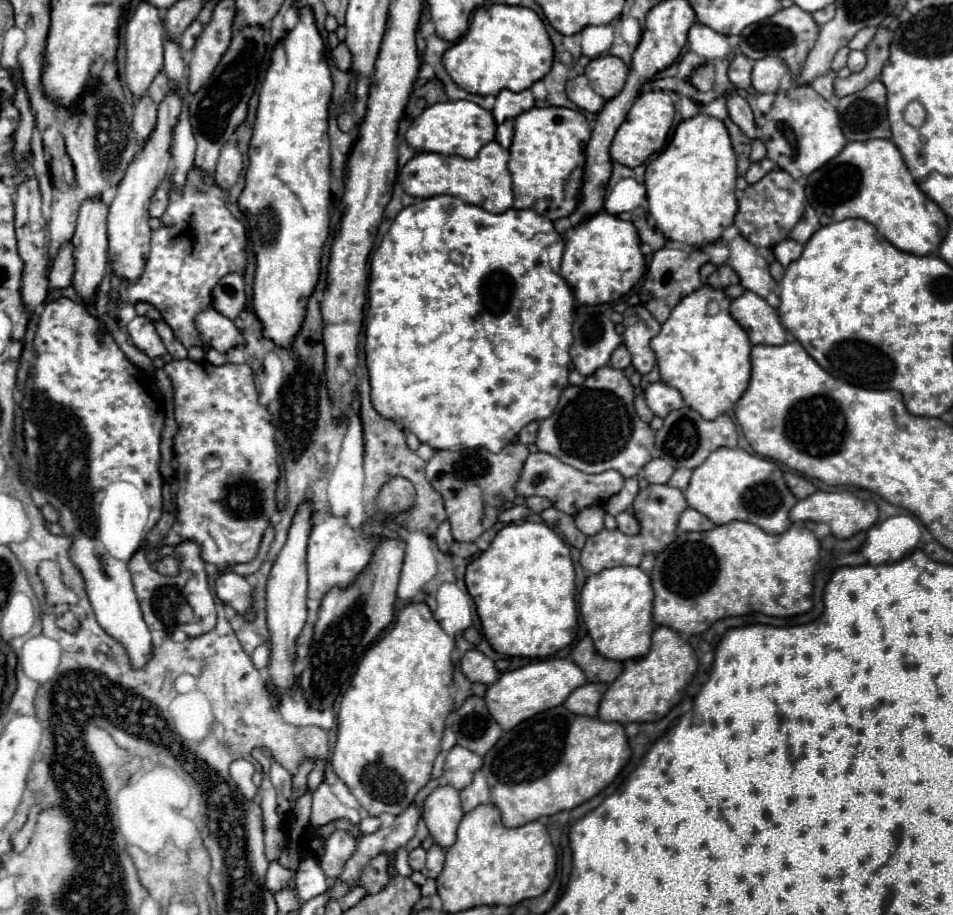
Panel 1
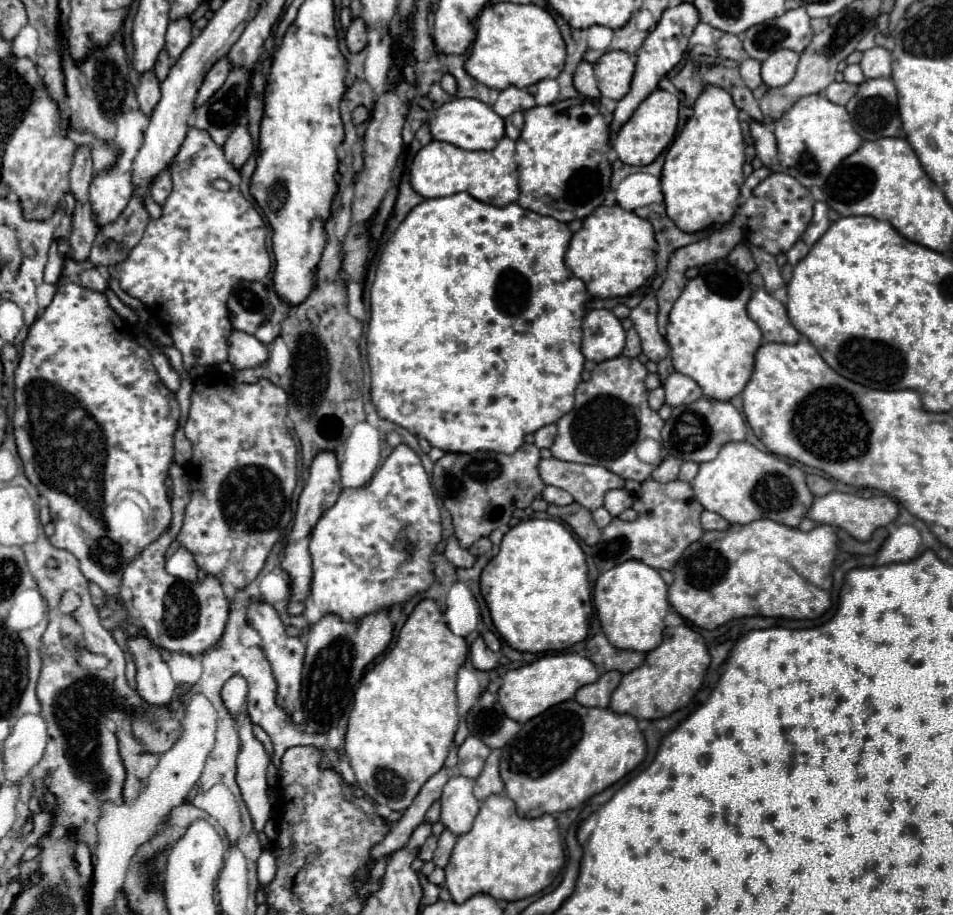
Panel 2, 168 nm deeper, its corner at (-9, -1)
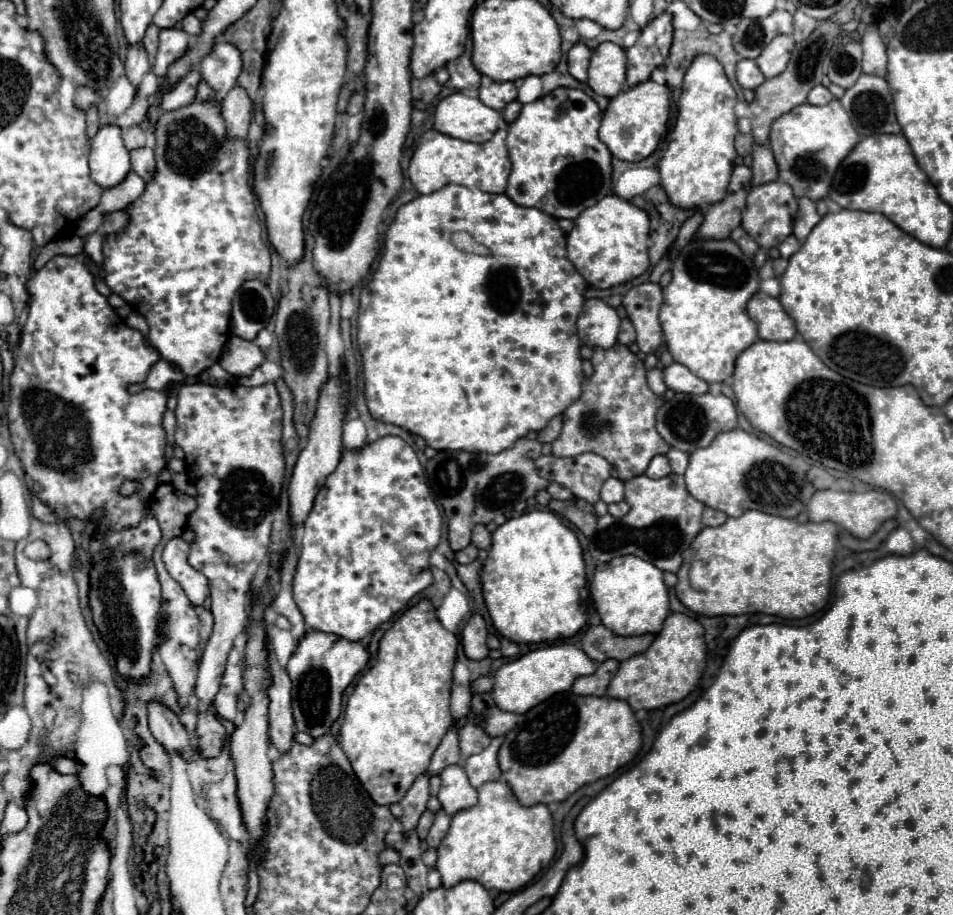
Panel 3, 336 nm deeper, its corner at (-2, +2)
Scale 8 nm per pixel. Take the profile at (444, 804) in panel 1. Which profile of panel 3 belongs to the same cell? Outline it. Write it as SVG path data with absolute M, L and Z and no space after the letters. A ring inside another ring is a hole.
M450 765L440 773L442 787L438 793L438 799L442 803L442 809L452 817L458 811L464 811L478 801L476 789L468 783L468 777L460 765Z

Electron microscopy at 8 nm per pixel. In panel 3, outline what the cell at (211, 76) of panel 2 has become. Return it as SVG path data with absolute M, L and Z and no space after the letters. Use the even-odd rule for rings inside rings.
M190 71L172 91L162 95L160 107L164 111L174 111L174 109L182 109L182 107L192 105L192 101L196 101L196 89L198 89L200 81L202 81L202 73Z

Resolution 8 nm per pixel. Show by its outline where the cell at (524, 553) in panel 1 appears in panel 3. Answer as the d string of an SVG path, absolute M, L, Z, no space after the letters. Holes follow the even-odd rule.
M532 511L506 521L492 533L492 547L480 573L484 601L496 631L514 643L552 643L574 637L588 619L590 595L578 537L552 511Z

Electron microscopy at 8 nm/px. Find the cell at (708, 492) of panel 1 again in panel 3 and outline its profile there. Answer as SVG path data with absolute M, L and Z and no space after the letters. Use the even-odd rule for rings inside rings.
M734 429L720 433L710 447L696 449L690 455L684 479L692 497L706 507L720 509L728 517L740 517L744 511L758 509L762 513L794 519L806 509L816 491L808 483L806 471L808 463L802 457L784 453L784 449L778 449L764 439Z

